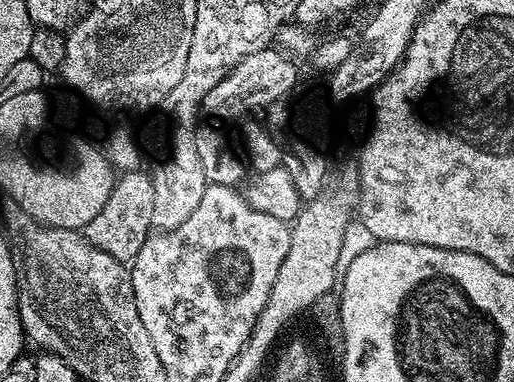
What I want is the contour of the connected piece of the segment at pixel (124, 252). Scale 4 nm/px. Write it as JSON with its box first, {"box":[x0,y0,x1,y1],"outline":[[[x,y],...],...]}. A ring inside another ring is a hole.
{"box":[85,170,153,265],"outline":[[[142,170],[128,171],[120,174],[115,180],[113,189],[109,193],[109,201],[105,201],[101,213],[89,221],[85,228],[87,240],[95,247],[100,247],[122,263],[130,265],[141,253],[141,245],[145,245],[148,235],[153,228],[153,185],[148,176],[143,176]]]}

